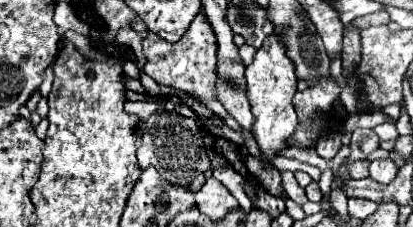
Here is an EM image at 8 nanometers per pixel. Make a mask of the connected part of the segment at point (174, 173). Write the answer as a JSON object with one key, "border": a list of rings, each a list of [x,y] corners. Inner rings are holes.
{"border":[[[175,109],[155,111],[145,121],[145,133],[137,149],[137,161],[141,167],[153,165],[161,177],[173,185],[189,185],[199,173],[205,173],[211,167],[211,159],[203,145],[203,135],[197,119],[185,117]]]}

